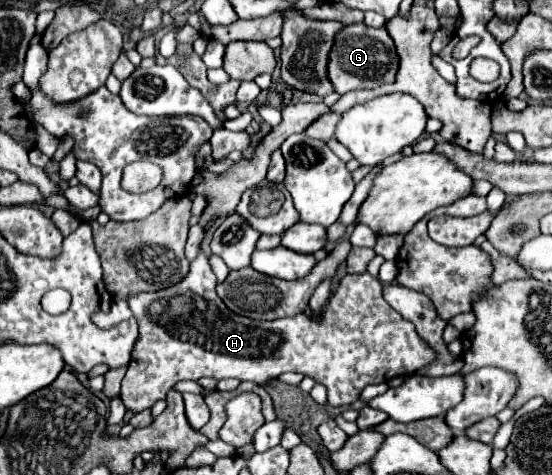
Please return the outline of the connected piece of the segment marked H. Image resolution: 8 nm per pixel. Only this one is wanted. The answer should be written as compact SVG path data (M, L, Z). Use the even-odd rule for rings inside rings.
M200 252L182 282L158 292L142 292L128 298L128 306L140 326L140 336L134 346L132 362L122 380L120 392L120 398L128 412L142 412L146 408L152 408L158 400L164 400L170 388L180 380L238 378L266 384L284 372L302 372L304 376L314 378L318 384L324 384L328 390L330 406L352 406L360 400L360 394L368 384L386 382L386 372L388 380L394 376L408 376L434 358L434 352L420 340L414 326L404 320L394 308L390 308L382 298L382 284L370 272L346 274L340 280L336 292L322 308L320 324L312 322L306 314L272 322L258 322L238 316L226 308L214 288L216 276L208 264L208 258L204 256L204 252Z

